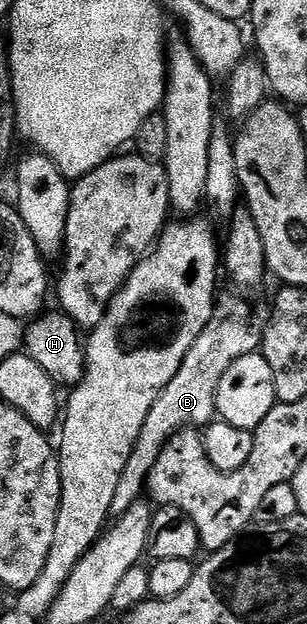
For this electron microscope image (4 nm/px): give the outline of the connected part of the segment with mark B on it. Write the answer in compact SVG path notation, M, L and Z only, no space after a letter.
M220 298L215 304L215 312L209 325L205 325L197 341L193 341L193 349L185 353L185 361L181 361L177 377L173 377L173 381L169 381L169 385L165 385L165 389L160 391L157 401L153 401L153 409L149 409L149 417L145 417L145 425L141 425L137 445L133 445L129 461L125 461L121 481L117 481L117 493L113 496L111 506L112 516L118 517L125 513L125 509L129 509L129 505L140 502L147 478L161 449L178 431L206 428L216 418L217 385L221 385L225 369L229 369L229 365L233 365L237 357L256 354L260 347L260 332L251 331L250 309L239 299Z

